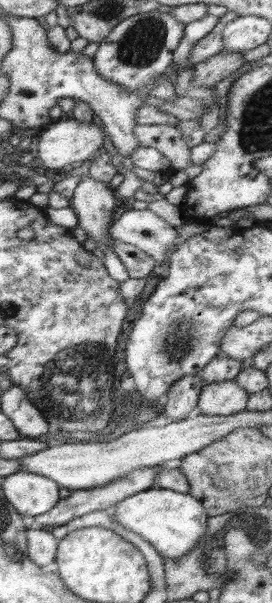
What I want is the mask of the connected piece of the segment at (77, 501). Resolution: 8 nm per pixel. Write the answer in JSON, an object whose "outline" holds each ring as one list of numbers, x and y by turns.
{"outline":[[162,466,138,468,137,470,132,470,106,483,105,485,84,490,73,490,67,497,58,500,58,502,56,502,56,504,52,506,48,512,34,516,32,520,30,520,30,524,26,526,26,529,52,529,61,525,67,525,67,522,72,520,72,518,78,518,78,516,82,516,82,514,88,514,88,512,94,512,94,510,109,511,109,509,111,509,119,500,122,500,131,494,136,494,137,492,152,488,152,484,154,484,154,476,156,476,156,474,162,470]]}

